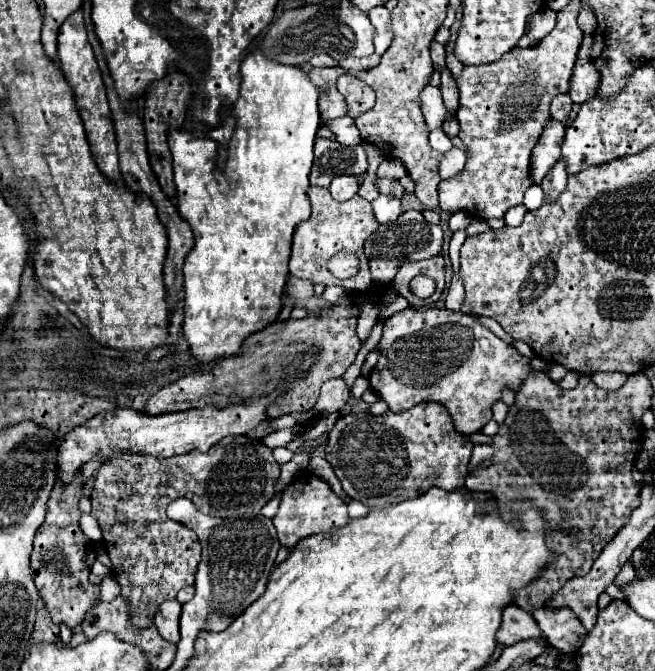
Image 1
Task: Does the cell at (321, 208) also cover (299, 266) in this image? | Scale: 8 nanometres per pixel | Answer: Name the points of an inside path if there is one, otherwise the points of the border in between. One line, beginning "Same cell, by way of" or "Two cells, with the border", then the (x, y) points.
Same cell, by way of (321, 217), (307, 234)

